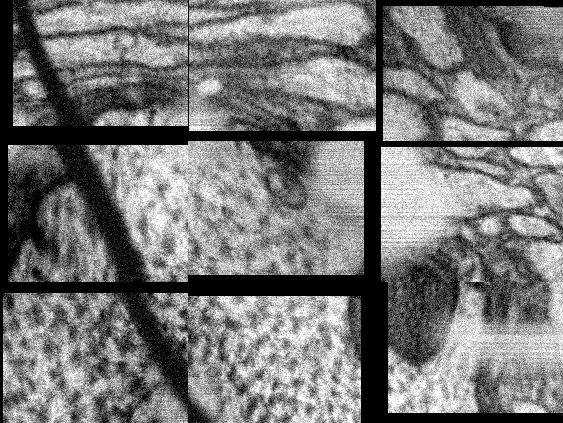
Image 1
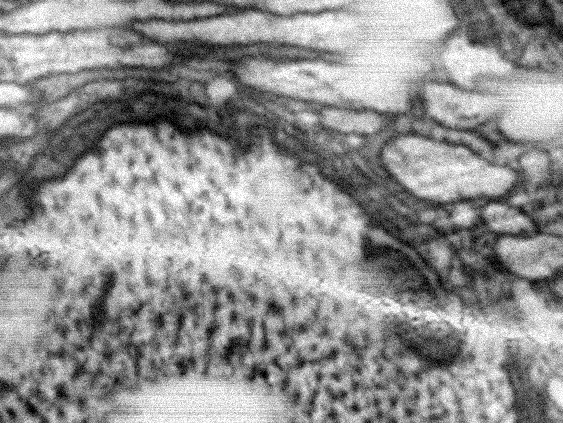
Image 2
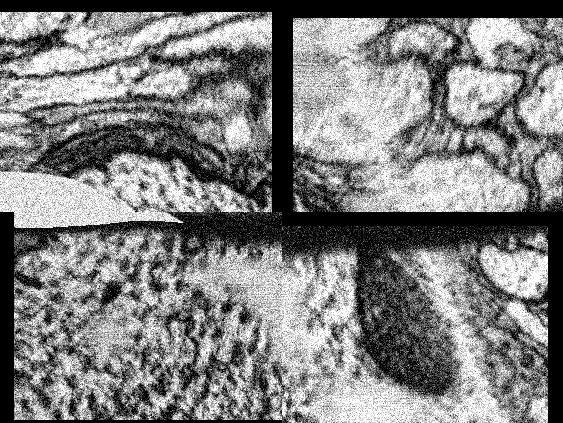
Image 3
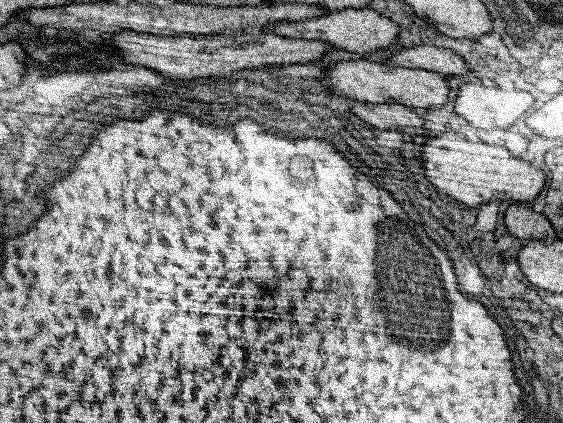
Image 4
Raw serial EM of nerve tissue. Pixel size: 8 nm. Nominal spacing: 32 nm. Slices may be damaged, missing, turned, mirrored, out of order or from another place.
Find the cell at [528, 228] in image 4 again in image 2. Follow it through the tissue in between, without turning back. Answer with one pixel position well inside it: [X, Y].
[504, 220]

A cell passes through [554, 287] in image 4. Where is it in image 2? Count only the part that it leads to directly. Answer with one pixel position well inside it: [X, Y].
[534, 258]

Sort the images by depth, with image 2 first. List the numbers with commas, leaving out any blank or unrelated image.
2, 3, 1, 4

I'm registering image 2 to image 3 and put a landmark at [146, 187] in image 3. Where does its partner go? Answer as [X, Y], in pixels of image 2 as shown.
[135, 160]

